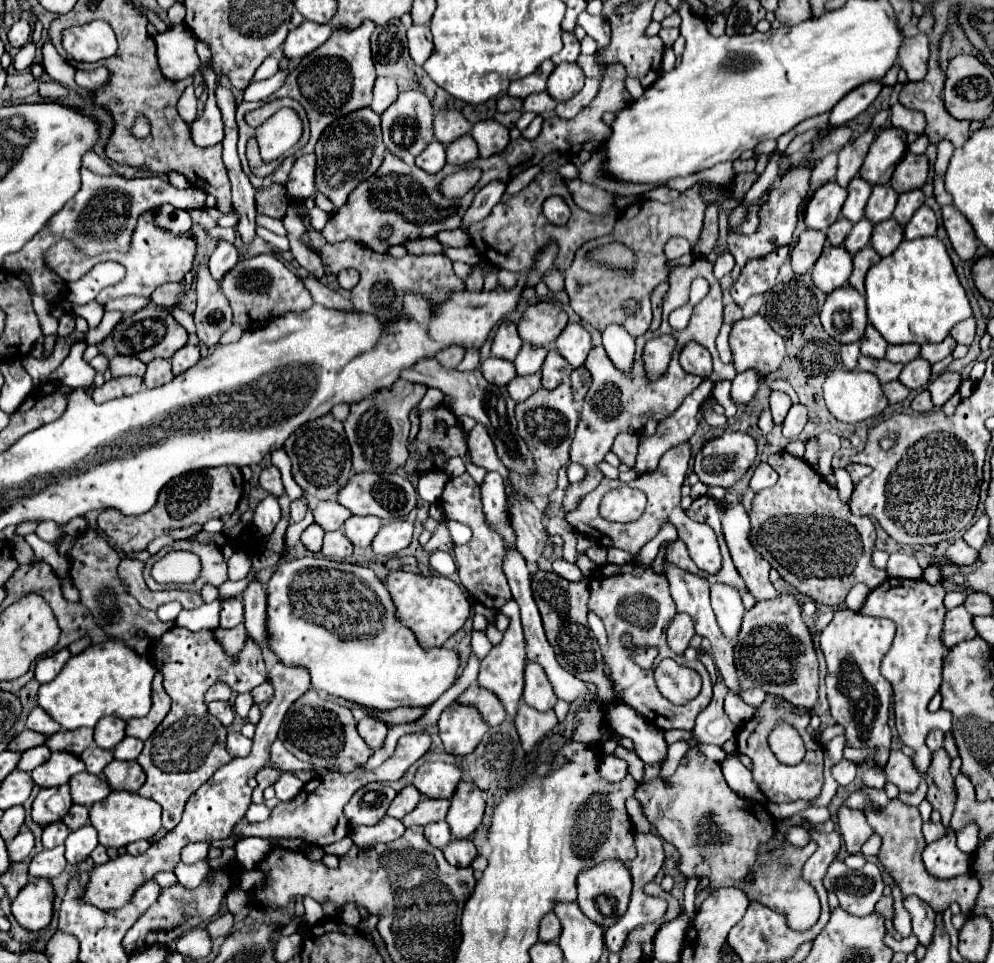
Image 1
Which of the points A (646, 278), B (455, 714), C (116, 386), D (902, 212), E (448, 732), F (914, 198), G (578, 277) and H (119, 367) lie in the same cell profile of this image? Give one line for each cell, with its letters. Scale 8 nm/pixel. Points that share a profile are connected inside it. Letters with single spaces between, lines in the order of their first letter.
A G
B E
C
D F
H

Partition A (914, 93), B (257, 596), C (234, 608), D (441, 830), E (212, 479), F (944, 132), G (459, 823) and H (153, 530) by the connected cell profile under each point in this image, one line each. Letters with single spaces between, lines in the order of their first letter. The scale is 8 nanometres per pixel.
A F
B
C
D
E H
G

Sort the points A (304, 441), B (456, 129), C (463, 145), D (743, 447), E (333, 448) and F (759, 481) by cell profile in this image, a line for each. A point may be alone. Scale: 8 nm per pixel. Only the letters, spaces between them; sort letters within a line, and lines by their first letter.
A E
B
C
D
F

